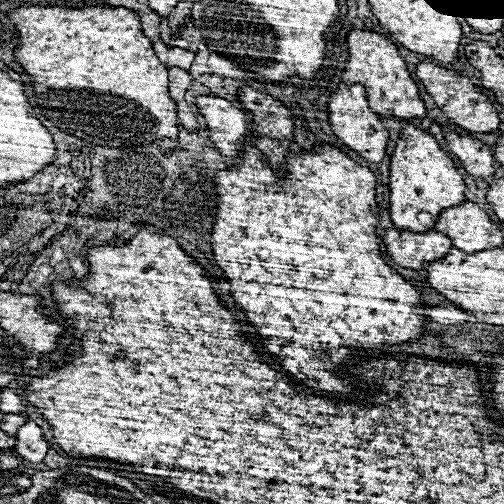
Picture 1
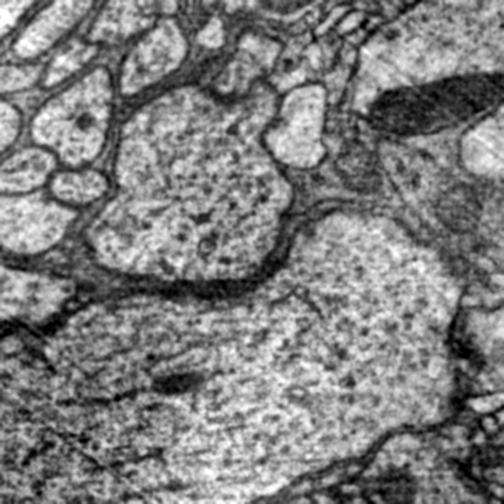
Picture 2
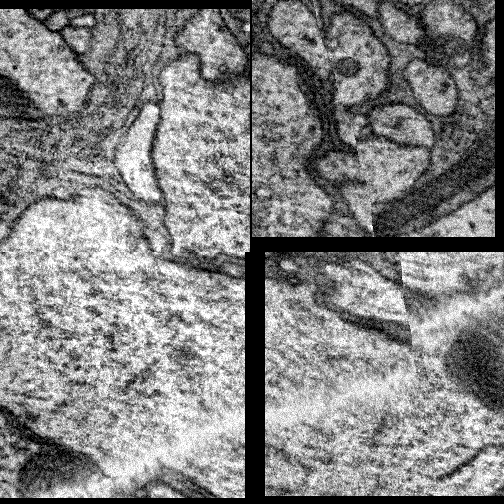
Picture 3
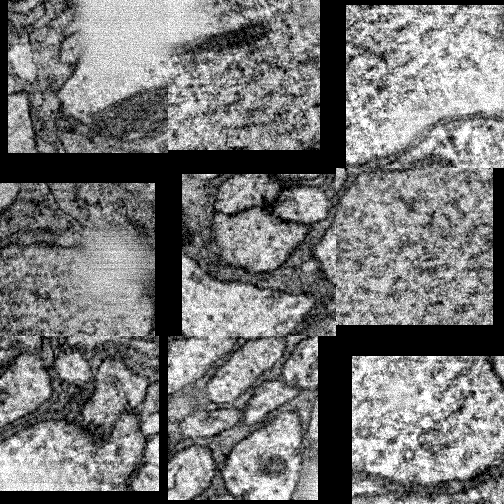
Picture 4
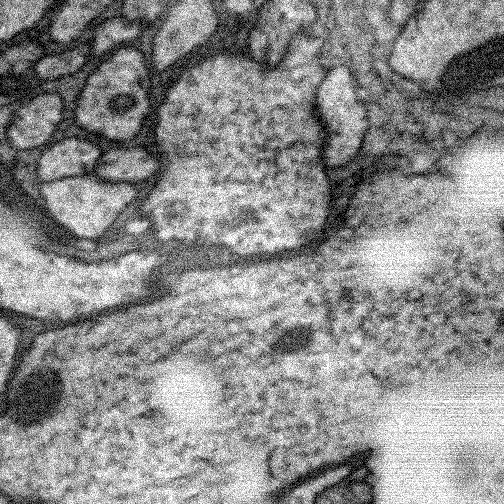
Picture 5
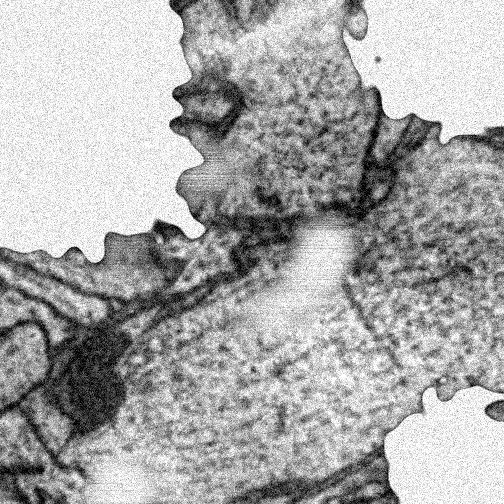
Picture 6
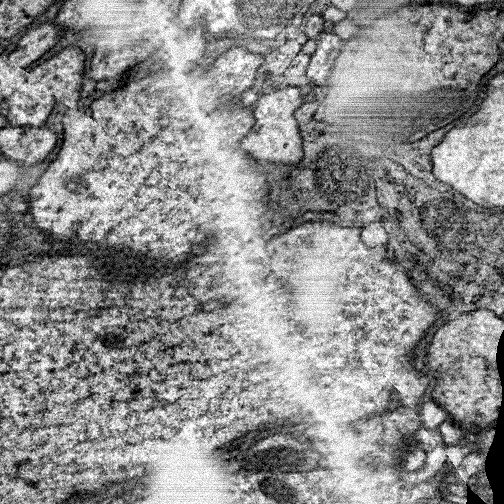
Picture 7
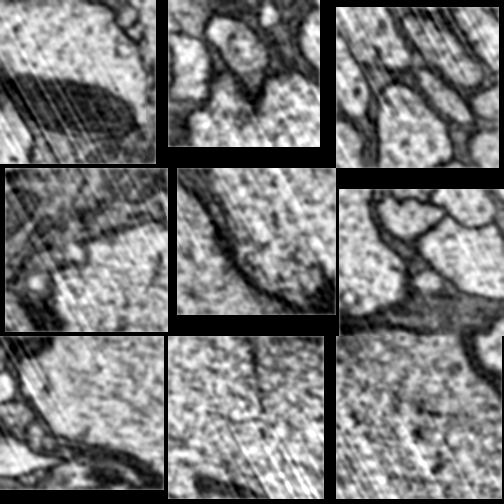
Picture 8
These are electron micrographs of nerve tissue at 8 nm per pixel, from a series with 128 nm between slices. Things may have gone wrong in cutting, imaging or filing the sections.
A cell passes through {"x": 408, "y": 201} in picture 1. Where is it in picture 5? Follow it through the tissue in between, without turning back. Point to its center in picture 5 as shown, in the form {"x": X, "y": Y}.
{"x": 116, "y": 96}

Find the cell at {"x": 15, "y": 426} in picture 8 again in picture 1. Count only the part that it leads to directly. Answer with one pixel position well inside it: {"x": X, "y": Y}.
{"x": 13, "y": 422}

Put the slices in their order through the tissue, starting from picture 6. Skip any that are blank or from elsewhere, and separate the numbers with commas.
6, 3, 5, 4, 2, 7, 8, 1

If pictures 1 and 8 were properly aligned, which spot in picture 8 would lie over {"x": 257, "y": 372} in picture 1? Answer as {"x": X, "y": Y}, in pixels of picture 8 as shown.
{"x": 266, "y": 308}

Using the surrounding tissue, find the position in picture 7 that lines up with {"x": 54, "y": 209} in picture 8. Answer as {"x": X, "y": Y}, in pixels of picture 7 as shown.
{"x": 409, "y": 224}

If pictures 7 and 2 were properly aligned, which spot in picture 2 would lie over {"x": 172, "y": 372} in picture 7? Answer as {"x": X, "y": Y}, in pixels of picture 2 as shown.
{"x": 222, "y": 416}

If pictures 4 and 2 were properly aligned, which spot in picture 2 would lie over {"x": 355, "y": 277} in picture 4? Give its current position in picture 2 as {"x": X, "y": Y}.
{"x": 3, "y": 441}

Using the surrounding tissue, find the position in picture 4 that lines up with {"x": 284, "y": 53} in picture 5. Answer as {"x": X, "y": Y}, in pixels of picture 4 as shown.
{"x": 119, "y": 416}

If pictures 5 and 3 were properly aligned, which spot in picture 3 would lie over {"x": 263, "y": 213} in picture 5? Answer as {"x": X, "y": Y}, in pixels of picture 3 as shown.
{"x": 231, "y": 247}

